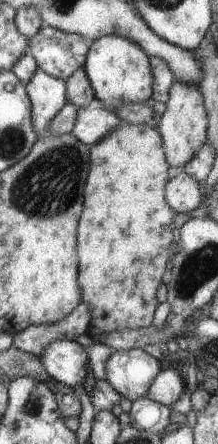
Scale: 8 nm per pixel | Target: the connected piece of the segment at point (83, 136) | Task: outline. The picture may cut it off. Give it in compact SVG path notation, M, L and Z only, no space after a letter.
M105 107L96 110L78 108L76 122L69 133L73 134L81 143L90 146L114 130L119 123L120 117Z

